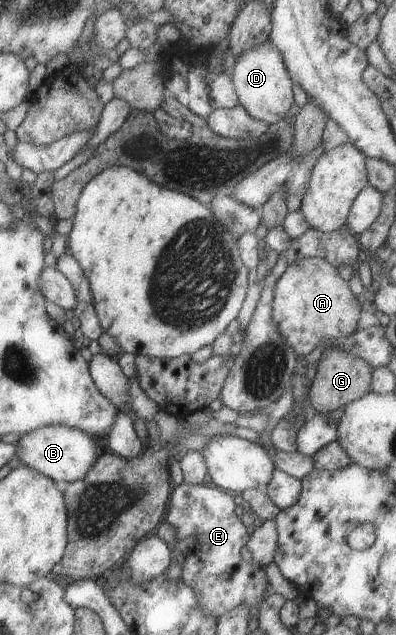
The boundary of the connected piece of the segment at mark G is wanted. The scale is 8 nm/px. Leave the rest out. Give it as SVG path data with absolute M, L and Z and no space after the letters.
M338 347L324 349L318 361L314 379L309 383L307 395L318 414L328 414L339 407L363 397L370 391L371 369L363 360L353 357Z

